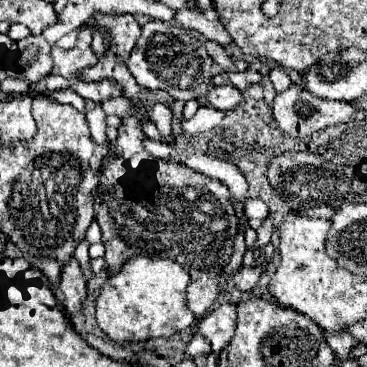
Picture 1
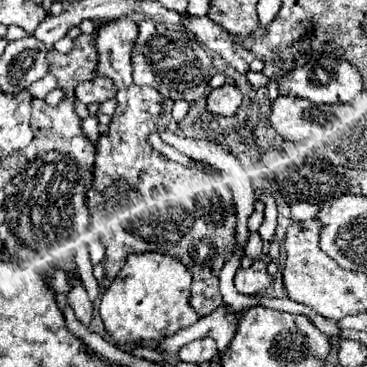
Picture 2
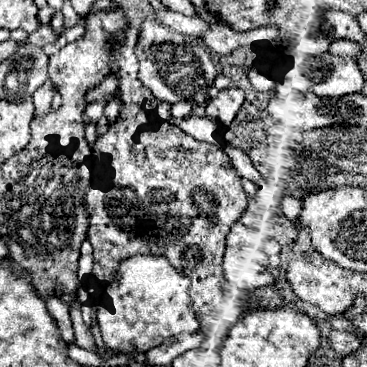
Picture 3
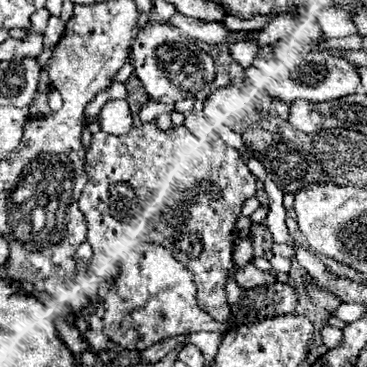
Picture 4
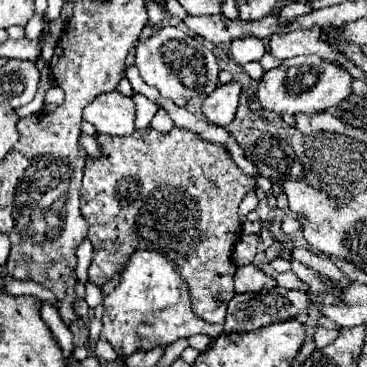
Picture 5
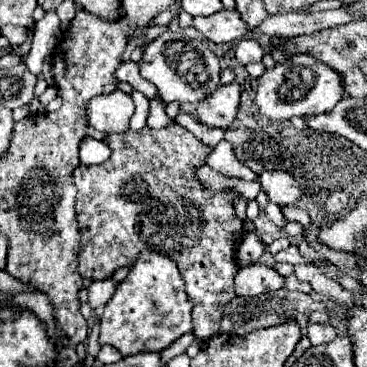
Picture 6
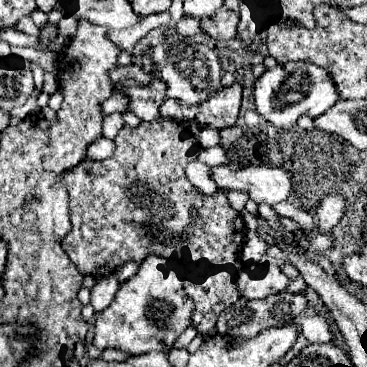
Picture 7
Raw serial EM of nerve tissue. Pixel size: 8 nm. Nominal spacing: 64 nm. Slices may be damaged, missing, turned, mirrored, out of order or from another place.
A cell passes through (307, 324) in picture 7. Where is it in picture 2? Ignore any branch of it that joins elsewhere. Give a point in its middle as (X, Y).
(351, 352)

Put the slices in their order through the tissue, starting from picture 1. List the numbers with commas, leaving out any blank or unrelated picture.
1, 2, 3, 4, 5, 6, 7

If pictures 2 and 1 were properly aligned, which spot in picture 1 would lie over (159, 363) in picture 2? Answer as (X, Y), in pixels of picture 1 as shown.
(156, 365)

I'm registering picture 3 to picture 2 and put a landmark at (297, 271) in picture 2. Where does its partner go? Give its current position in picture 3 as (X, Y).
(295, 268)

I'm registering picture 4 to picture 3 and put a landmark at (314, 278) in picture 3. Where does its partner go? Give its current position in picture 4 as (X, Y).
(315, 280)

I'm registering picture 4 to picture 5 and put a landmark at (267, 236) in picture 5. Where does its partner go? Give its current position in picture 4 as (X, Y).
(269, 233)

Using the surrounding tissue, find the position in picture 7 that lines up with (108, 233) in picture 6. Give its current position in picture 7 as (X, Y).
(108, 233)

